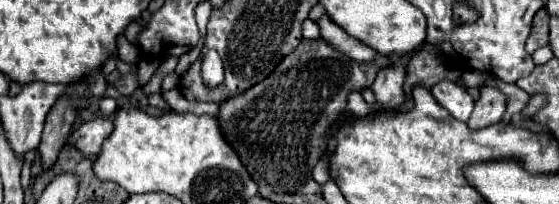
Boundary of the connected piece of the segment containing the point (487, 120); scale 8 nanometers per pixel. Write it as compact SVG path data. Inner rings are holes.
M483 86L481 98L475 102L475 110L469 118L469 128L485 128L491 124L497 124L503 120L503 114L507 110L507 96L499 88Z

